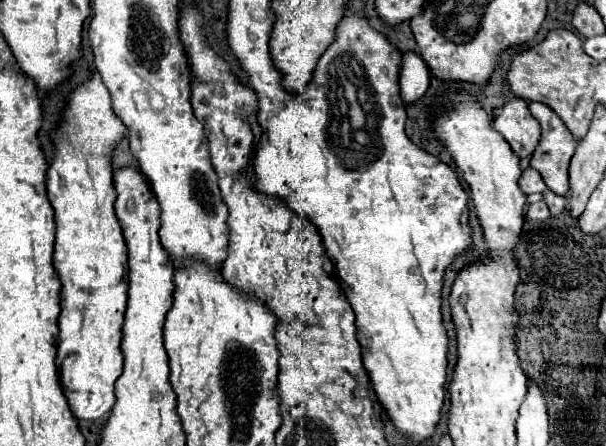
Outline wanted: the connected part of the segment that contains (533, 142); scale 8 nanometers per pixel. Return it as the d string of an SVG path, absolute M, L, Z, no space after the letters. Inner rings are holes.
M515 98L501 108L501 112L493 120L493 128L509 142L511 150L519 158L531 156L535 146L539 144L541 126L531 116L527 102L521 98Z

